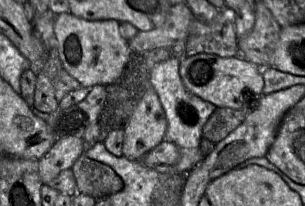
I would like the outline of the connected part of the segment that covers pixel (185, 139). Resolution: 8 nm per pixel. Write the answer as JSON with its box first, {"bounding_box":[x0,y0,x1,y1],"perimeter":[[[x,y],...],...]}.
{"bounding_box":[149,56,216,148],"perimeter":[[[171,56],[165,61],[155,64],[149,71],[149,80],[155,89],[167,118],[165,141],[181,148],[199,148],[202,139],[202,128],[216,106],[191,93],[184,86],[180,73],[180,58]]]}

